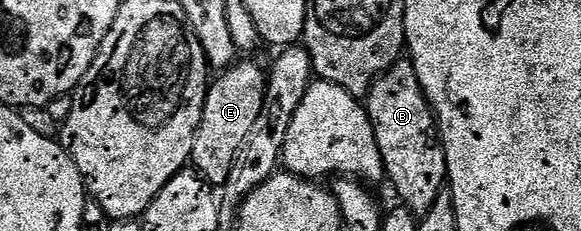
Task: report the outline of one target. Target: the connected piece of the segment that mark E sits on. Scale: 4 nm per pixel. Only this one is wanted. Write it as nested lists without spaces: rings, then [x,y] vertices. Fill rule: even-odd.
[[[245,59],[231,65],[212,82],[205,97],[203,119],[197,129],[197,138],[193,144],[191,165],[206,182],[213,187],[224,187],[237,166],[237,156],[245,148],[251,135],[251,127],[265,106],[265,88],[267,73],[255,62]],[[242,64],[242,65],[241,65]],[[194,165],[194,166],[193,166]]]

